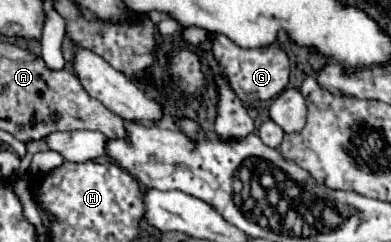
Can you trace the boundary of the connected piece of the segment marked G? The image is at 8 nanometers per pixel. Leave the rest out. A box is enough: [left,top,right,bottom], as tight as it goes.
[210,33,288,105]

